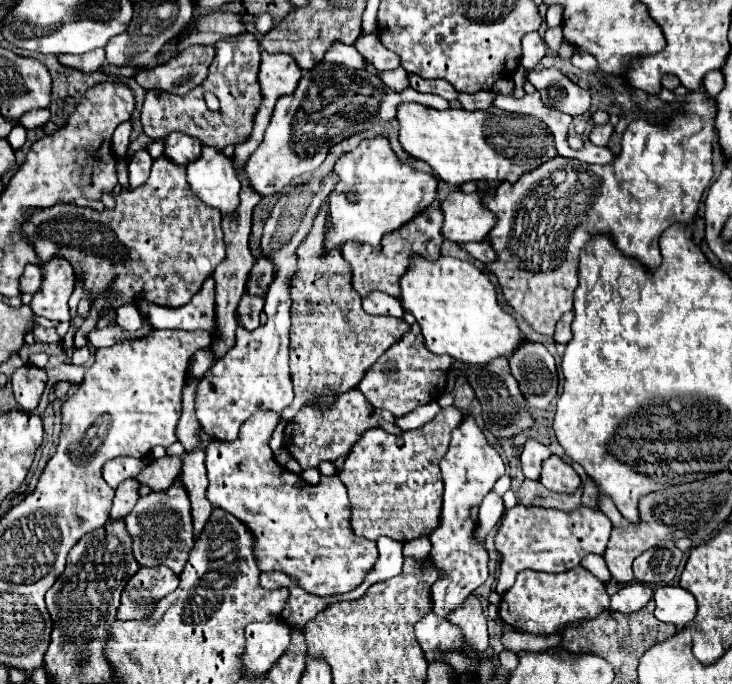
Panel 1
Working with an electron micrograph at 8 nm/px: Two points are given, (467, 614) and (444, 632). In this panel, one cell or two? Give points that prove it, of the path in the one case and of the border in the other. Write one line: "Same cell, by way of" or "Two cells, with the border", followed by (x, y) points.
Two cells, with the border (446, 618), (451, 624), (461, 629), (464, 645), (478, 655)

